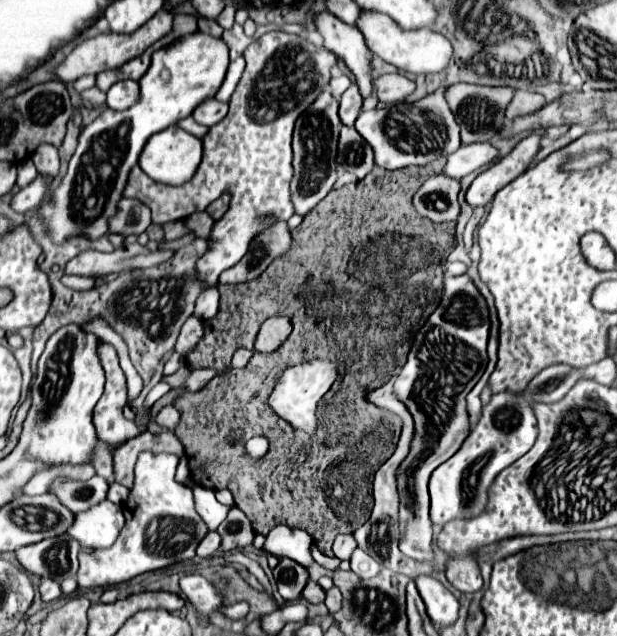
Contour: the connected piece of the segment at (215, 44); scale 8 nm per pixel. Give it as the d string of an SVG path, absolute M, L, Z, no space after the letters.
M191 33L169 47L155 51L149 71L139 81L141 99L135 107L121 111L105 109L93 123L89 123L81 137L79 147L69 161L69 171L55 189L53 199L43 203L41 215L53 243L63 243L73 235L85 235L99 239L107 233L107 219L115 213L117 201L123 197L123 187L133 165L137 165L139 153L153 133L175 125L179 119L193 113L193 109L207 97L213 97L229 65L229 49L223 39L215 39L207 33Z

